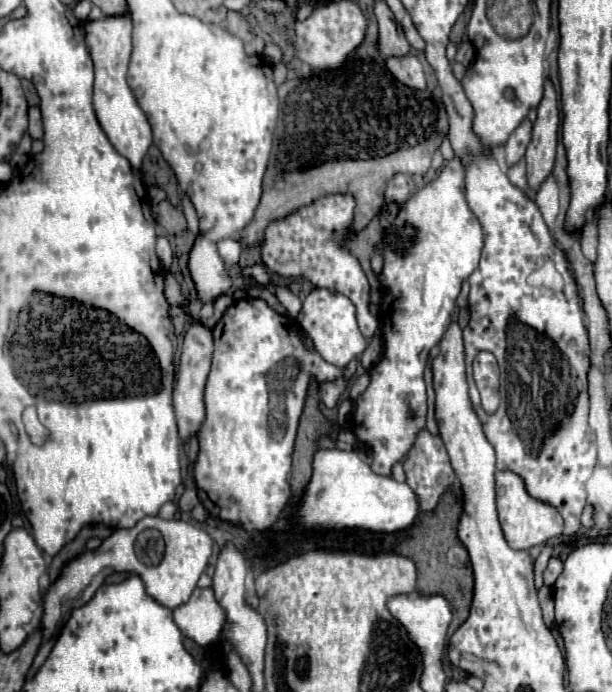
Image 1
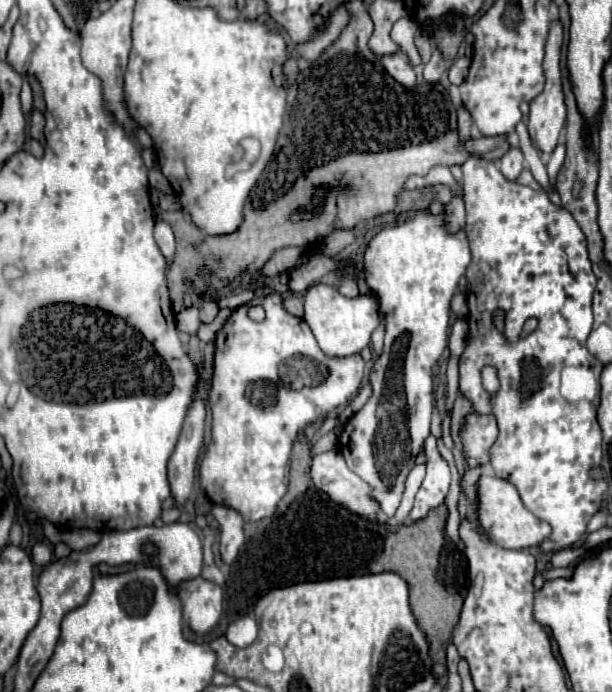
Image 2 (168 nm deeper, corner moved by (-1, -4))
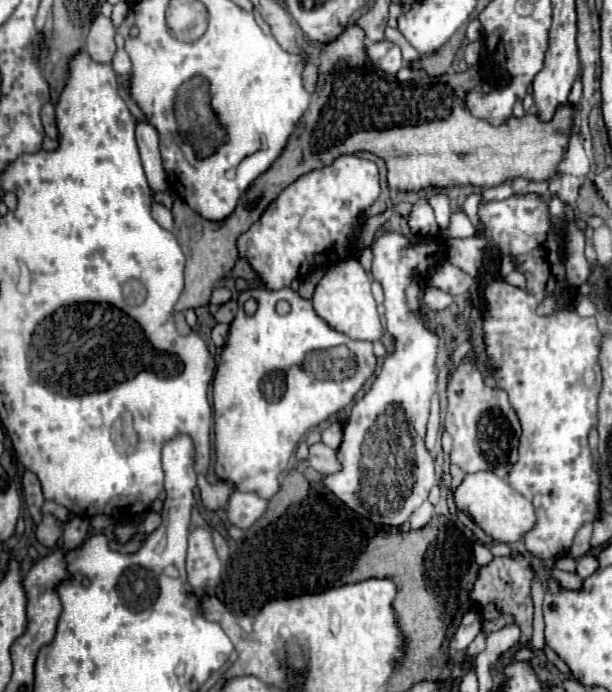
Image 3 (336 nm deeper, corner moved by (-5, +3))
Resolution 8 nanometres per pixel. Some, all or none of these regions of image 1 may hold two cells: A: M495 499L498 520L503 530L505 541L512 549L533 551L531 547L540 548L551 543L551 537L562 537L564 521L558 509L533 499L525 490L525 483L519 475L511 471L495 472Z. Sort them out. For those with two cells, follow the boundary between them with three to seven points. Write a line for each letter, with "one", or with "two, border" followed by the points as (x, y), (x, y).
A: one

